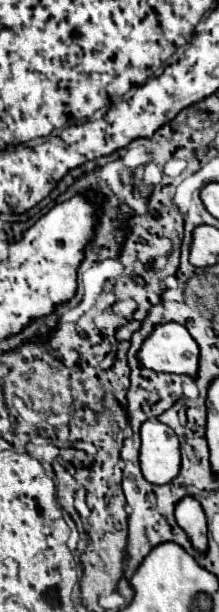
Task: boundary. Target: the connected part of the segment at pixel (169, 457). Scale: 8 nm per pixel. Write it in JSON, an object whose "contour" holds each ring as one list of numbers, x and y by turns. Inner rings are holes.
{"contour":[[146,419,140,427,140,467,150,483,172,481,180,471,180,443,176,433,158,419]]}

